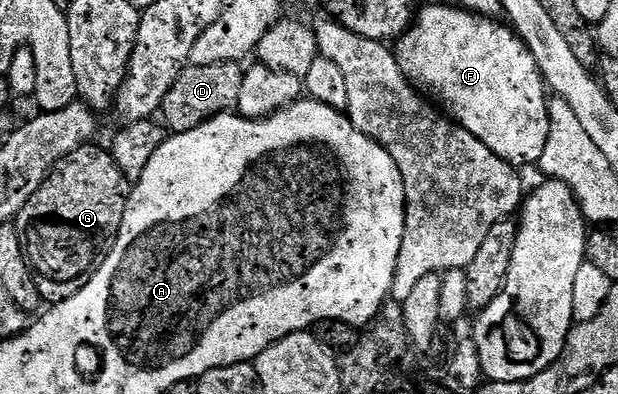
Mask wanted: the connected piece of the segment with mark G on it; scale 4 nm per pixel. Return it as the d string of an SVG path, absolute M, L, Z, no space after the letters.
M87 144L76 148L71 154L64 156L64 160L57 162L44 184L40 184L28 204L24 204L16 219L18 235L32 268L36 288L40 288L40 296L50 304L76 296L76 292L80 292L80 288L84 288L88 280L92 280L92 276L100 272L100 264L108 260L108 252L112 252L124 224L124 212L128 208L132 184L117 166L111 151L106 148L101 150L94 145Z

